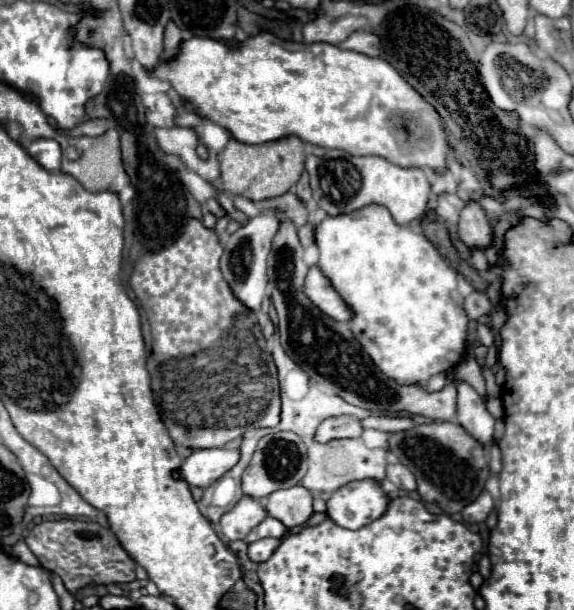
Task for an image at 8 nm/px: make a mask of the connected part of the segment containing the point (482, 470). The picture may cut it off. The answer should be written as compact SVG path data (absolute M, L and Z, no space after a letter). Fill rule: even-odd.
M432 422L432 424L414 426L412 430L406 430L406 432L396 432L390 436L390 452L402 464L410 464L410 470L414 472L416 482L418 482L420 498L424 502L438 502L446 514L456 514L466 504L474 502L484 490L486 480L490 478L488 452L484 444L480 444L474 436L470 436L458 422Z

